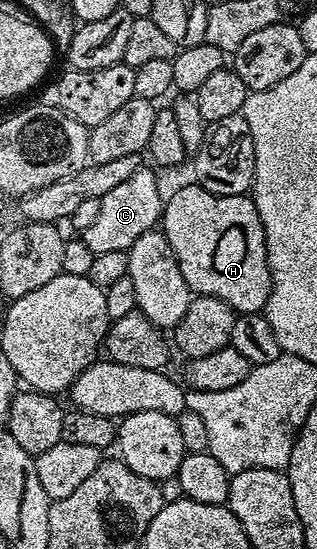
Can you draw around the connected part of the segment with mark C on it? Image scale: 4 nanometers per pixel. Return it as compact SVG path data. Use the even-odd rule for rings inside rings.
M142 167L130 175L118 187L106 191L106 195L100 198L98 215L94 218L94 223L90 227L82 230L82 239L86 247L94 254L102 251L122 251L128 252L128 248L134 243L134 239L146 235L146 231L157 228L162 221L162 210L165 198L160 197L160 181L148 170Z

